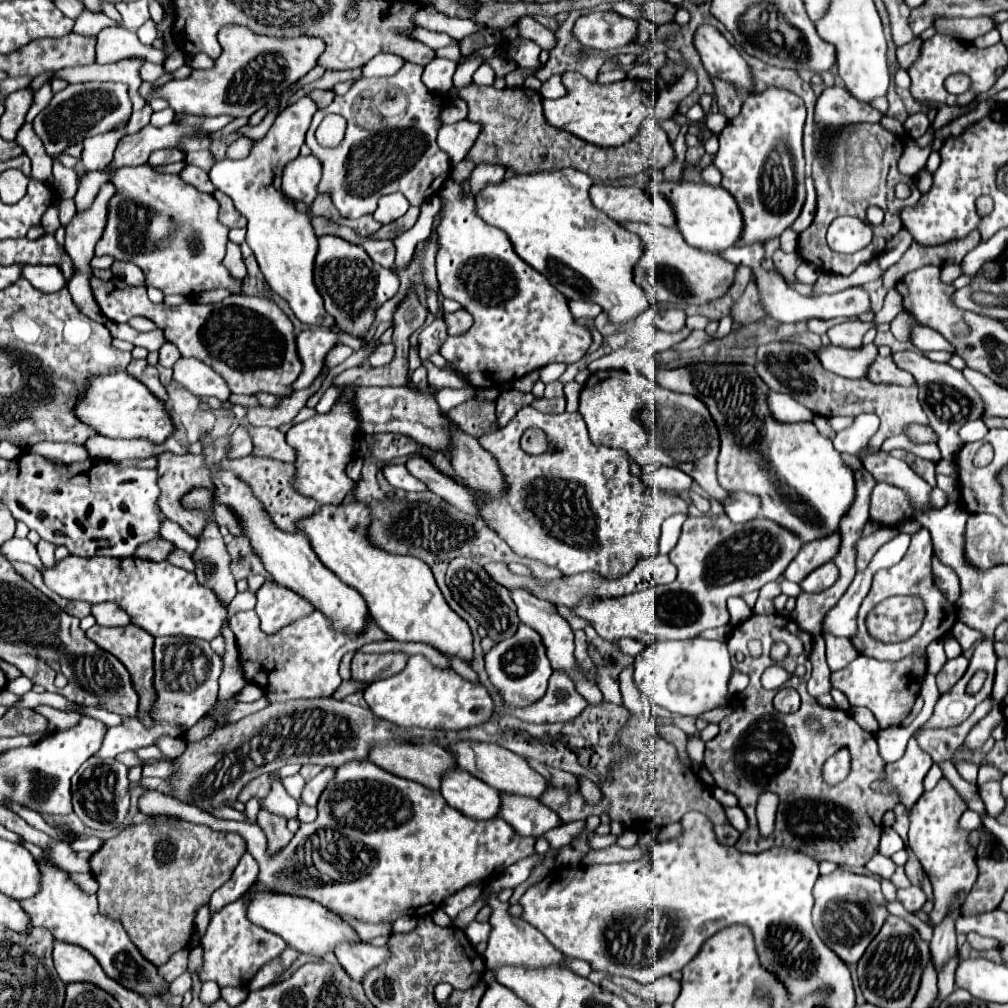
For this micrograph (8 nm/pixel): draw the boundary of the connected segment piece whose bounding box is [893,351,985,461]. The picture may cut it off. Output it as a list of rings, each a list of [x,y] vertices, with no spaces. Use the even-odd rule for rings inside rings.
[[[915,351],[895,353],[893,361],[917,379],[917,383],[919,383],[919,403],[921,403],[923,411],[927,413],[933,431],[939,435],[937,445],[941,449],[941,457],[953,461],[957,457],[957,453],[961,451],[961,447],[963,447],[963,443],[957,437],[959,427],[965,425],[967,421],[983,417],[985,403],[983,403],[981,395],[973,389],[973,385],[963,377],[961,371],[953,369],[947,363],[935,363],[935,361],[923,357],[921,353],[915,353]]]

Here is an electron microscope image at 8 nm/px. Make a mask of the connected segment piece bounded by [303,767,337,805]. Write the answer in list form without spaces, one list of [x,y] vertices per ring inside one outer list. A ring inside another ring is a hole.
[[[325,767],[319,775],[315,775],[311,781],[307,781],[305,789],[303,789],[303,803],[307,805],[317,805],[321,793],[325,791],[325,785],[335,777],[337,767]]]

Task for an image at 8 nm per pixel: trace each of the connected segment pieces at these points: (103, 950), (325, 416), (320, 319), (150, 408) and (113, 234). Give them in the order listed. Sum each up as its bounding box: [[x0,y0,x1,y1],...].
[[21,863,169,999],[285,383,361,505],[209,95,333,327],[75,371,175,445],[97,165,243,295]]

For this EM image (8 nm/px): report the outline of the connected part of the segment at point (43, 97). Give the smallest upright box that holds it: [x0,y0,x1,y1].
[25,83,53,123]

